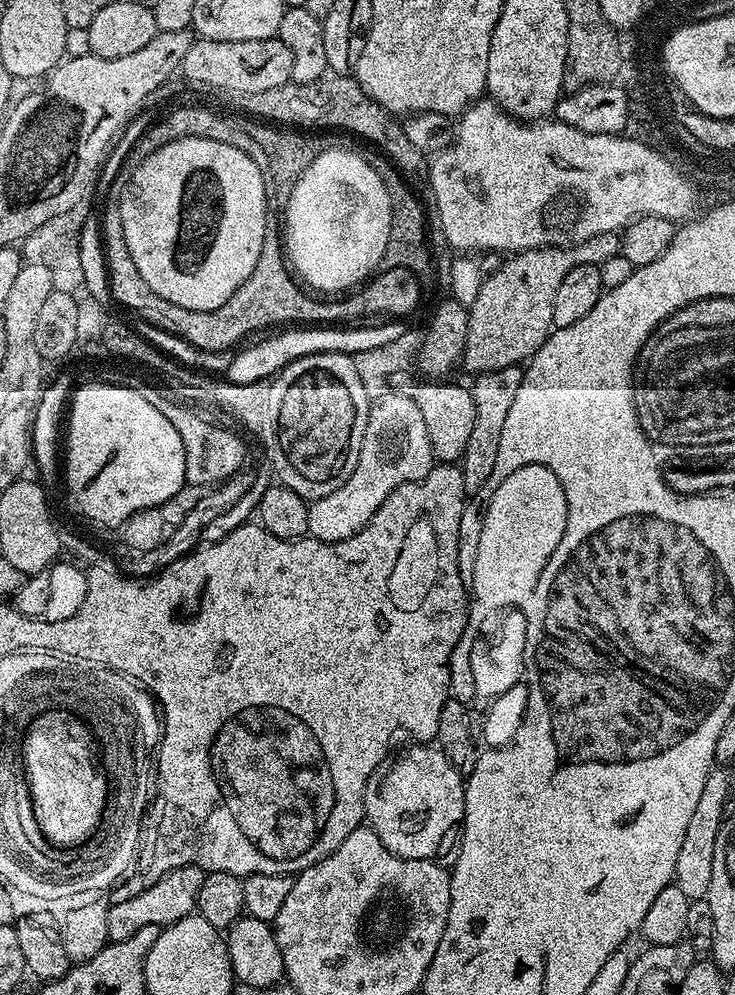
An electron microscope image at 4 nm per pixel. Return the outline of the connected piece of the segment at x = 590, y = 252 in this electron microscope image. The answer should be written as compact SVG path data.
M620 232L594 234L571 248L535 248L509 255L501 268L485 275L480 292L468 308L468 333L462 368L471 374L514 368L531 360L553 331L554 294L574 266L599 266L606 258L620 255Z

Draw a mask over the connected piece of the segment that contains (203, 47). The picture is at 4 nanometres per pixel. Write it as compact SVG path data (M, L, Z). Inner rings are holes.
M203 38L193 39L182 65L182 76L196 84L217 88L223 94L273 89L291 81L294 58L286 42L279 38L250 38L246 42L218 42Z

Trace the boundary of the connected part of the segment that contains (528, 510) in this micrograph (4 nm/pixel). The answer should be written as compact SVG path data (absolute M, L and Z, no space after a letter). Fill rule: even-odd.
M537 464L514 470L514 474L494 490L484 509L484 518L479 521L470 580L488 580L488 572L508 572L508 580L524 580L524 596L528 596L528 592L537 592L542 570L546 562L550 562L550 554L558 550L558 542L562 542L562 530L566 530L566 494L559 478L546 470L546 466Z

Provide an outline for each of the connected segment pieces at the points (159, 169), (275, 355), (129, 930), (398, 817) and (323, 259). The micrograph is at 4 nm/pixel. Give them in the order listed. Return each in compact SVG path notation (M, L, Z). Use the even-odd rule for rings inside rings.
M206 137L169 142L127 177L121 198L122 231L143 281L168 302L194 311L214 311L254 274L268 234L270 209L257 157Z
M388 320L386 324L380 324L378 326L366 326L364 328L352 328L356 326L346 326L344 330L340 330L338 326L302 326L299 328L288 328L279 332L282 332L276 336L272 336L266 340L262 340L238 353L233 355L232 362L228 369L224 373L225 381L233 383L234 385L248 385L254 386L258 383L267 381L270 377L273 377L286 365L292 361L296 361L298 358L312 356L314 353L346 353L348 355L356 355L362 351L372 350L393 342L403 336L407 332L407 325L400 320Z
M182 866L178 870L170 870L154 886L142 890L142 894L134 894L126 902L117 904L109 903L106 914L106 930L111 942L122 942L139 930L142 926L158 926L163 928L167 925L178 922L182 918L193 915L196 912L198 902L198 890L202 890L202 882L206 873L198 866Z
M412 746L400 752L396 760L385 762L366 782L364 791L364 818L367 827L373 828L382 838L382 846L396 856L407 860L430 860L444 844L448 831L464 819L465 777L450 763L448 755L436 746Z
M348 146L325 150L321 156L314 158L314 162L310 162L310 166L306 166L282 210L282 244L295 275L309 289L317 288L312 289L317 293L344 294L363 285L384 263L386 242L390 242L393 207L392 195L386 190L384 179L374 170L371 159L363 160Z

